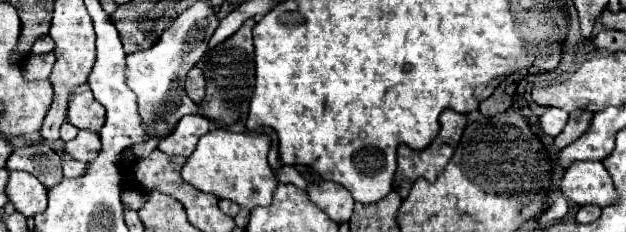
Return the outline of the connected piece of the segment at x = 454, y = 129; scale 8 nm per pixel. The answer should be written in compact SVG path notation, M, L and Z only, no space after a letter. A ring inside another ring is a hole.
M444 110L440 114L440 132L438 132L436 140L428 148L412 150L412 148L402 144L398 148L398 170L396 170L396 176L394 176L394 192L398 192L402 198L406 198L408 192L410 192L410 186L418 178L426 178L428 182L434 182L442 174L444 166L450 162L450 158L452 158L452 154L454 154L454 150L456 150L456 146L460 142L460 136L464 132L464 126L466 126L466 116L464 114L458 114L454 110Z

